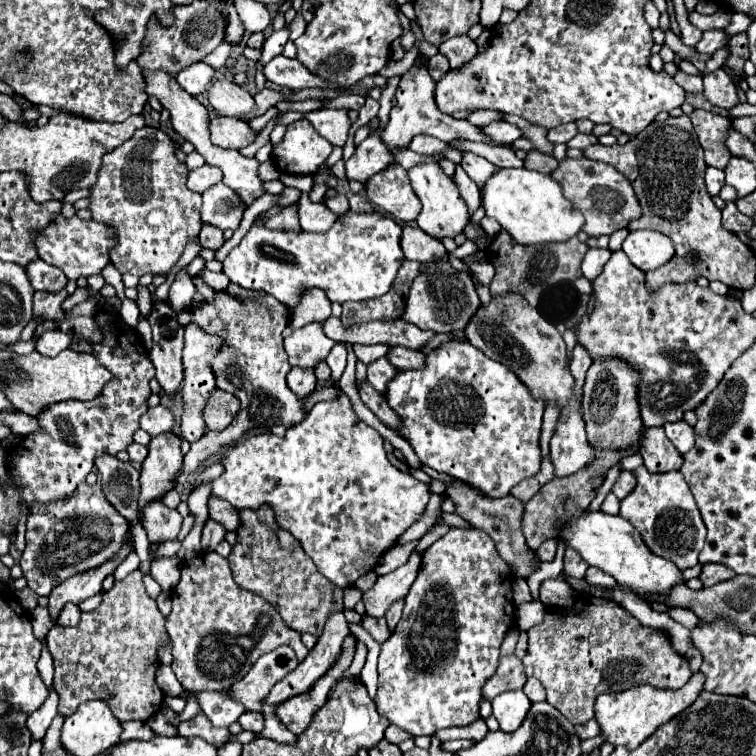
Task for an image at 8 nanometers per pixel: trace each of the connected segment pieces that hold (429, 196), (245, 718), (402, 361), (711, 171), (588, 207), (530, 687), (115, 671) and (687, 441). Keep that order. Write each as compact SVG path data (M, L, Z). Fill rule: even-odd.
M430 161L430 163L422 163L422 165L414 165L412 169L408 169L408 177L410 183L414 187L414 193L418 195L420 203L422 203L422 211L416 219L416 225L426 231L428 235L440 239L440 237L456 237L460 231L464 231L464 225L468 225L470 215L466 209L464 199L458 193L456 183L452 181L452 177L448 177L438 161Z
M246 711L240 715L240 721L242 729L246 731L252 731L252 733L258 733L262 727L264 727L264 717L260 717L258 711Z
M392 347L386 357L400 371L404 371L404 369L420 369L420 367L424 367L424 361L426 361L426 353L412 351L412 349L406 349L406 347Z
M708 167L706 169L706 187L710 195L718 195L718 191L724 185L724 171L716 169L716 167Z
M562 159L558 169L552 171L552 179L556 179L564 191L564 197L584 215L582 231L590 237L612 235L614 231L628 225L630 219L640 217L640 203L634 195L630 181L606 163L598 163L592 159Z
M530 677L524 685L524 693L528 695L530 701L546 701L546 693L544 693L544 687L534 679Z
M136 569L132 571L124 581L116 581L110 591L104 593L102 609L108 607L108 611L90 611L82 613L78 627L60 627L54 625L46 635L46 647L54 659L54 689L60 695L58 711L60 715L68 717L72 715L80 703L88 699L102 699L108 701L114 715L120 721L148 721L152 715L156 715L162 707L164 693L156 683L156 671L158 671L158 649L166 643L168 631L166 631L166 617L160 613L156 601L146 593L142 583L142 573Z
M676 421L676 423L668 423L664 425L664 431L666 431L666 437L672 441L672 445L684 455L688 449L692 449L694 445L694 429L684 421Z

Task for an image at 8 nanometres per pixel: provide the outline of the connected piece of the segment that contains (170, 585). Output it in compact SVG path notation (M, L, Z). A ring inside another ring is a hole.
M160 557L156 561L152 561L152 567L150 567L150 575L160 583L162 591L172 591L178 581L180 581L180 565L182 561L178 557Z

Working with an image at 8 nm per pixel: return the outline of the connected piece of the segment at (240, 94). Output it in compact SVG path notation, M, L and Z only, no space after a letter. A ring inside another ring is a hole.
M228 79L214 81L208 89L208 99L216 115L244 117L256 109L254 97L246 89Z

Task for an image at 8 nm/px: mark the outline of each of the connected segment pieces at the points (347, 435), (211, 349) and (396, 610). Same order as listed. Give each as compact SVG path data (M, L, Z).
M342 393L336 401L322 401L322 403L316 403L316 405L310 409L308 417L306 417L302 423L290 427L284 437L276 437L276 435L270 433L270 435L256 435L256 437L250 437L250 439L238 443L236 447L232 447L232 449L228 449L228 451L224 453L222 463L224 463L224 473L222 473L222 477L218 477L218 479L214 481L214 485L212 485L212 495L218 495L218 497L226 499L226 501L232 503L236 509L258 509L258 507L264 505L264 503L272 505L278 525L284 527L286 531L290 531L290 533L300 541L302 549L312 557L312 561L314 561L314 565L318 567L318 571L320 571L326 579L330 579L332 583L336 583L338 587L354 585L360 575L372 571L372 569L376 567L378 559L382 557L382 553L388 551L388 549L392 549L394 543L396 543L396 539L416 521L416 517L422 515L422 511L424 511L424 507L428 505L428 499L430 499L430 489L428 489L426 483L418 481L416 477L412 477L412 475L408 475L408 473L402 473L400 469L396 469L396 467L388 461L382 435L380 435L376 429L368 427L364 421L358 419L358 415L352 411L350 399L348 399L344 393Z
M186 325L186 345L184 345L184 381L182 381L182 403L184 403L184 413L180 421L180 431L182 437L190 443L198 441L206 433L204 425L204 405L208 403L208 397L216 389L216 375L212 375L210 361L212 357L220 351L220 337L212 337L210 333L204 333L200 325Z
M396 601L390 609L388 609L388 627L394 631L396 629L396 623L400 621L400 615L402 615L402 605L404 601Z

